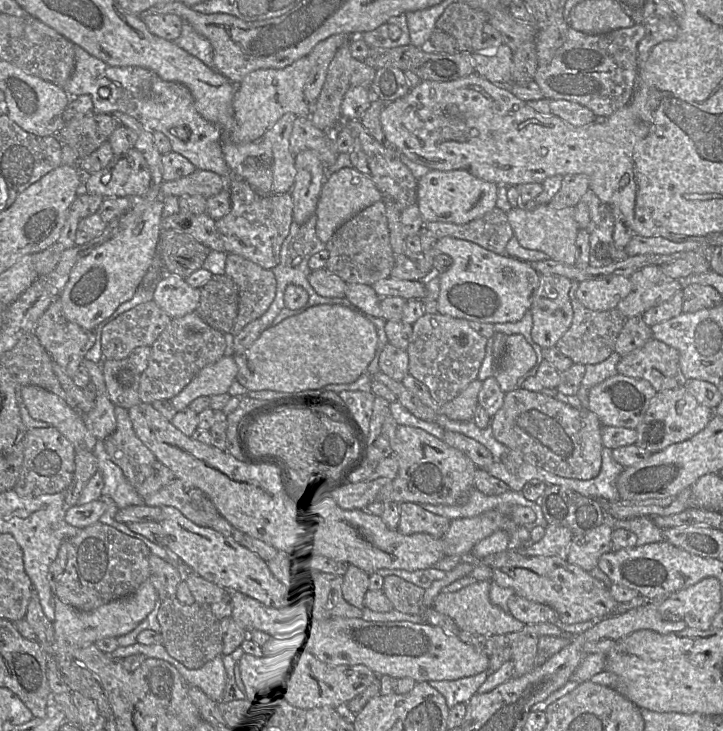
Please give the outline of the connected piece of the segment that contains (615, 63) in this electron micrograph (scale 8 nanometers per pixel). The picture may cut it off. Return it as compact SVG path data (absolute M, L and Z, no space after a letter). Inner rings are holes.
M642 24L598 35L569 27L565 43L550 63L538 66L534 81L545 98L573 101L589 108L597 119L607 118L628 104L633 96L638 75L638 45L644 36Z

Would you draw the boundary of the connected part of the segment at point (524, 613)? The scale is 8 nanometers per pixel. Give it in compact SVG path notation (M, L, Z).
M513 595L507 602L508 612L524 624L552 623L559 620L558 615L550 606L529 601Z

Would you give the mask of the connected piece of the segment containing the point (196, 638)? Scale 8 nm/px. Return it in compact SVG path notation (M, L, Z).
M176 596L160 600L158 622L163 645L171 656L191 667L198 668L223 655L223 636L220 619L212 612L209 604L195 601L191 605L181 603Z

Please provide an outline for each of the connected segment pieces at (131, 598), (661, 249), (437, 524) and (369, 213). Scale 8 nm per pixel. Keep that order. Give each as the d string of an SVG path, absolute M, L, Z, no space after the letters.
M150 580L142 583L134 593L113 600L90 612L79 611L55 598L55 619L52 622L55 637L54 653L52 657L49 655L47 669L52 696L64 693L72 694L61 671L67 669L74 660L73 654L76 649L94 644L105 637L117 638L131 632L152 612L158 599L158 593Z
M633 234L624 250L628 256L658 254L667 255L680 251L690 251L702 244L694 241L674 242L663 237L644 237Z
M418 503L399 504L399 514L397 531L403 535L426 533L442 539L450 524L449 519L424 510Z
M375 202L346 221L326 243L325 249L329 252L325 268L346 283L372 286L378 280L389 278L396 259L390 244L385 203Z

